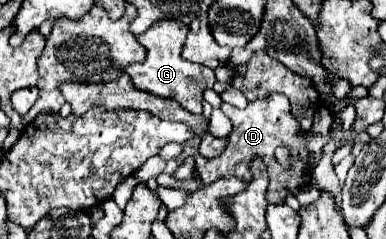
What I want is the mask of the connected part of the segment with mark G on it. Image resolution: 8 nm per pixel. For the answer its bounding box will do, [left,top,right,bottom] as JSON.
[125,21,215,113]

